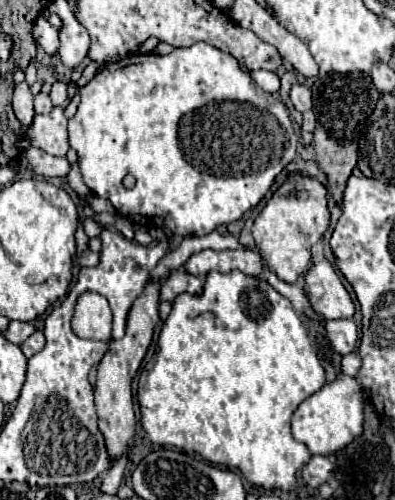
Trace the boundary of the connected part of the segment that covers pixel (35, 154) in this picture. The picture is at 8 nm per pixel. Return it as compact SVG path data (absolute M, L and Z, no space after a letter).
M32 146L28 148L28 164L34 174L44 176L44 178L54 178L54 176L64 178L70 172L70 164L66 158L50 156L44 150L32 148Z

